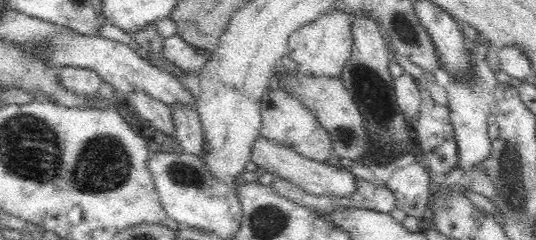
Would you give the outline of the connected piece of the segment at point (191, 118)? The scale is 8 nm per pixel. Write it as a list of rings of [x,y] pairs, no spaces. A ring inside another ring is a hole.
[[[173,104],[170,107],[174,121],[175,140],[181,144],[183,153],[195,155],[203,159],[205,155],[205,136],[196,106],[187,104]]]

